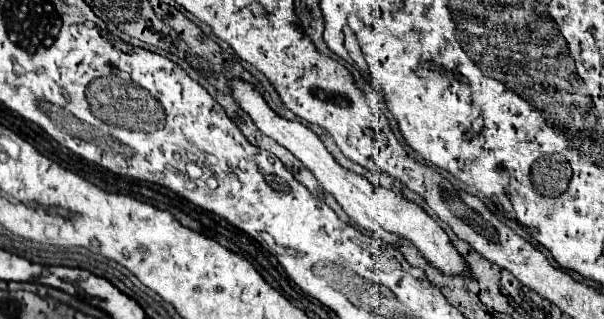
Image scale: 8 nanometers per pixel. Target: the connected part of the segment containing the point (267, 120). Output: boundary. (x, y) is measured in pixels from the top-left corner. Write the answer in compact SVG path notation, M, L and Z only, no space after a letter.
M232 80L232 92L234 92L234 100L242 106L242 110L246 110L250 114L250 118L254 120L254 124L266 136L274 138L280 146L284 146L286 150L290 150L318 178L318 182L322 184L322 188L336 198L336 202L342 206L342 210L350 216L352 222L356 222L360 228L368 228L372 232L378 232L380 228L384 228L384 230L388 230L392 234L398 234L402 238L408 238L424 254L424 258L434 268L438 268L444 274L468 274L468 268L464 264L464 258L450 244L446 232L418 204L406 200L402 194L398 194L398 192L394 192L390 188L376 186L376 184L368 182L364 176L342 168L334 160L334 156L324 148L322 140L310 128L306 128L300 122L284 120L276 112L272 112L268 108L268 104L264 102L262 94L252 84L242 82L242 80Z

